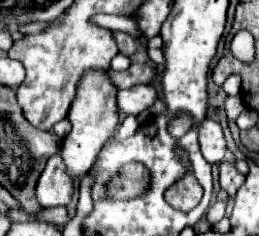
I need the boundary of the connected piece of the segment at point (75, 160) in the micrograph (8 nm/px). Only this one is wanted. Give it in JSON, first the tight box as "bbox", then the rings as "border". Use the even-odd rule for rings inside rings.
{"bbox":[60,71,118,179],"border":[[[108,71],[104,73],[84,73],[84,81],[80,81],[80,89],[76,91],[76,101],[72,101],[68,119],[72,123],[72,131],[62,143],[60,155],[68,167],[68,173],[76,179],[90,171],[96,161],[96,153],[104,147],[108,137],[116,133],[118,127],[118,105],[116,105],[116,85],[112,83]]]}

